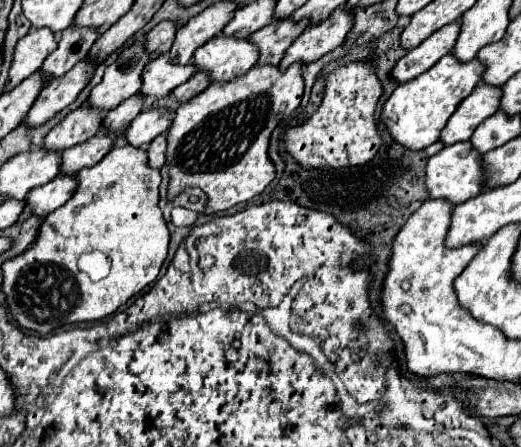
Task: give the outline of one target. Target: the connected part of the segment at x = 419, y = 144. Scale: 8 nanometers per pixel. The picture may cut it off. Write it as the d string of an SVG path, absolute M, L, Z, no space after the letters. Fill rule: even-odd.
M446 54L430 70L418 78L400 84L382 108L382 122L398 144L410 150L422 150L440 138L440 130L446 126L448 118L454 114L456 106L476 88L484 74L484 62L478 58L470 62L458 62L454 54Z

